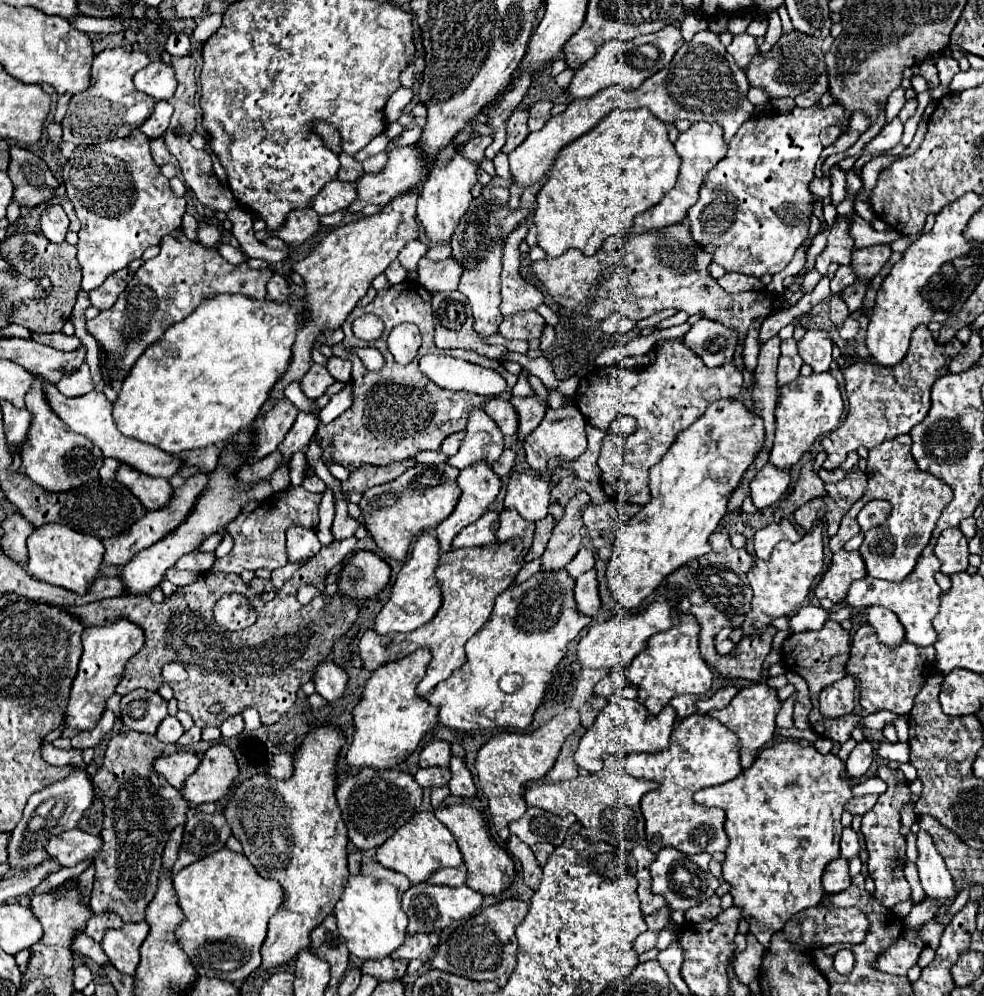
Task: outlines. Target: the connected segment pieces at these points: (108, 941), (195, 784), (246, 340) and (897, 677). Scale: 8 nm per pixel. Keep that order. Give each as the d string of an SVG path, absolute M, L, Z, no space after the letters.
M137 922L121 930L107 930L101 946L109 962L113 962L119 972L135 976L135 968L139 964L139 946L147 938L147 932L149 926L145 922Z
M213 744L203 754L199 768L185 780L181 796L191 806L217 802L229 792L237 774L239 768L233 752L225 744Z
M217 294L205 298L185 320L173 324L159 342L149 346L125 378L119 398L113 404L113 418L119 432L169 454L205 446L221 448L257 418L275 382L287 372L295 338L297 314L289 304L247 298L243 294Z
M863 624L851 640L847 674L859 682L859 704L867 714L879 710L889 710L893 714L909 714L909 710L913 708L913 698L917 696L917 690L921 690L933 660L935 654L931 646L921 648L905 640L899 648L887 648L885 644L881 646L877 634L873 634L873 628L869 624Z

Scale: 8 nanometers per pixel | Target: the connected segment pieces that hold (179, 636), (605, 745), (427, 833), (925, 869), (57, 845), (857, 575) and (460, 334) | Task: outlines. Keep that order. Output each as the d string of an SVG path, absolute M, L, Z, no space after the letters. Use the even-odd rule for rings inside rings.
M357 538L335 540L331 546L323 548L313 560L301 566L269 602L261 600L263 592L273 590L271 580L258 577L247 586L239 574L209 574L203 572L193 584L177 588L173 596L167 596L161 604L149 600L149 596L125 596L89 602L85 606L59 606L59 610L81 618L81 624L109 624L119 618L127 618L145 630L145 646L125 668L125 676L117 686L117 694L125 696L137 688L159 690L163 684L161 668L163 664L177 662L187 670L187 680L169 682L175 690L179 710L191 714L195 726L217 726L245 708L257 708L261 724L275 724L295 702L295 694L301 684L309 682L313 676L313 666L323 662L337 638L341 638L357 620L357 602L353 598L325 598L319 596L307 606L301 606L295 592L301 584L315 584L325 590L325 578L333 566L337 566L357 544ZM225 592L241 592L259 612L257 622L239 632L221 630L213 618L213 606ZM221 702L225 710L219 716L209 714L209 706Z
M625 686L609 698L607 706L599 712L595 724L585 732L585 736L579 742L579 748L575 752L575 762L579 768L587 772L599 772L605 754L659 752L669 746L669 736L673 732L673 722L675 722L675 710L671 706L665 706L661 714L649 718L647 708L637 702L635 690L637 690L635 686Z
M417 812L413 818L393 834L393 838L385 840L377 848L377 862L389 870L405 874L411 884L425 882L433 872L447 866L459 866L463 862L463 856L457 848L457 842L449 828L435 818L433 812Z
M919 830L917 834L917 850L919 850L919 858L917 858L919 878L927 898L945 902L945 906L941 906L937 912L937 918L941 918L947 912L953 898L957 896L957 892L953 890L953 878L945 868L943 858L935 850L931 836L925 830Z
M67 830L59 836L51 836L45 844L45 852L63 866L75 866L83 858L95 858L101 850L101 838L83 830Z
M839 550L833 554L829 570L823 574L821 582L815 588L817 598L829 598L835 604L845 598L845 590L855 580L865 578L865 564L857 550Z
M439 292L433 296L433 318L435 318L435 346L441 350L463 348L473 350L481 356L501 360L507 354L505 346L489 346L481 342L473 330L473 314L469 302L461 292Z

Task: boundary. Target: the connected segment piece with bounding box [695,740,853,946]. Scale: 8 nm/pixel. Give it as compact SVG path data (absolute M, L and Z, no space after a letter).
M783 740L765 748L757 762L743 770L735 780L695 792L697 804L725 810L729 846L725 850L723 878L731 884L729 894L733 896L733 906L741 908L743 918L749 922L749 932L763 946L769 946L771 936L783 930L793 914L817 906L825 894L821 874L833 858L839 858L839 836L843 830L841 814L845 802L853 796L851 784L841 778L841 772L845 772L845 764L839 756L823 756L813 746L803 748L793 740Z

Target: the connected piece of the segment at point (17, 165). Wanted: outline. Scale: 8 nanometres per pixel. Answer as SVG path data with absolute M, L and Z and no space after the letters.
M17 144L9 148L9 154L11 160L7 174L15 186L15 202L19 202L19 206L37 206L51 200L59 184L47 164Z

